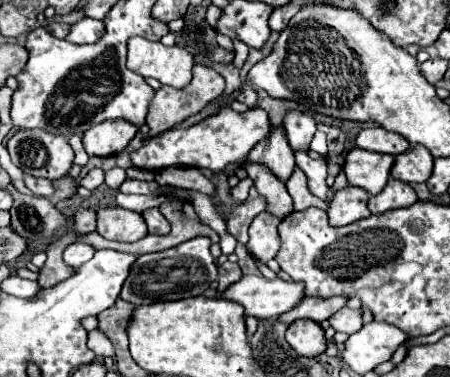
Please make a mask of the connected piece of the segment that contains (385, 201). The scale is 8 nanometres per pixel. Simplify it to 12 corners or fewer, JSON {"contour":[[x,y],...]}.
{"contour":[[389,179],[379,195],[369,197],[369,211],[411,207],[415,189]]}

